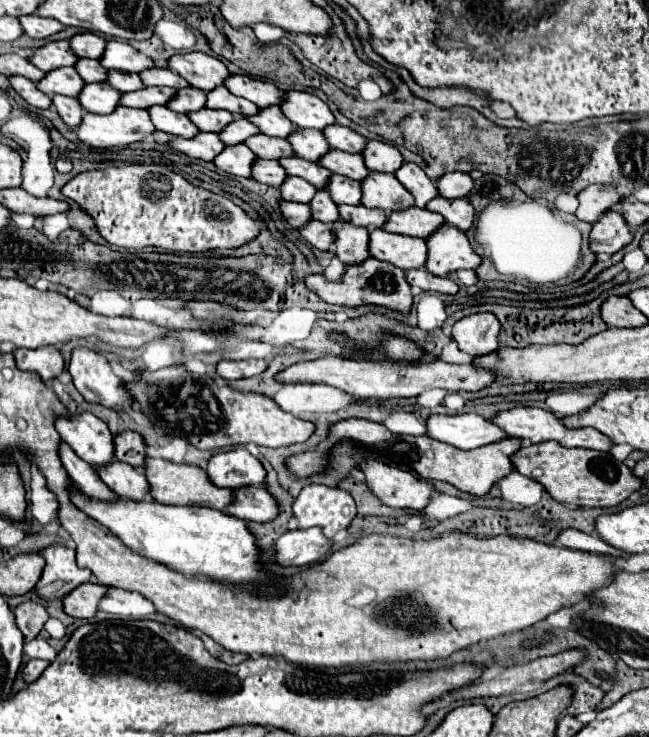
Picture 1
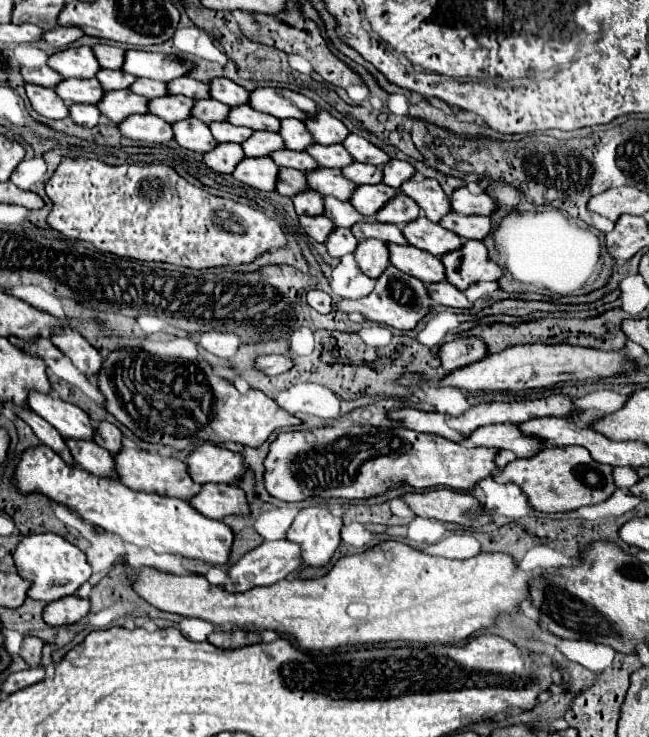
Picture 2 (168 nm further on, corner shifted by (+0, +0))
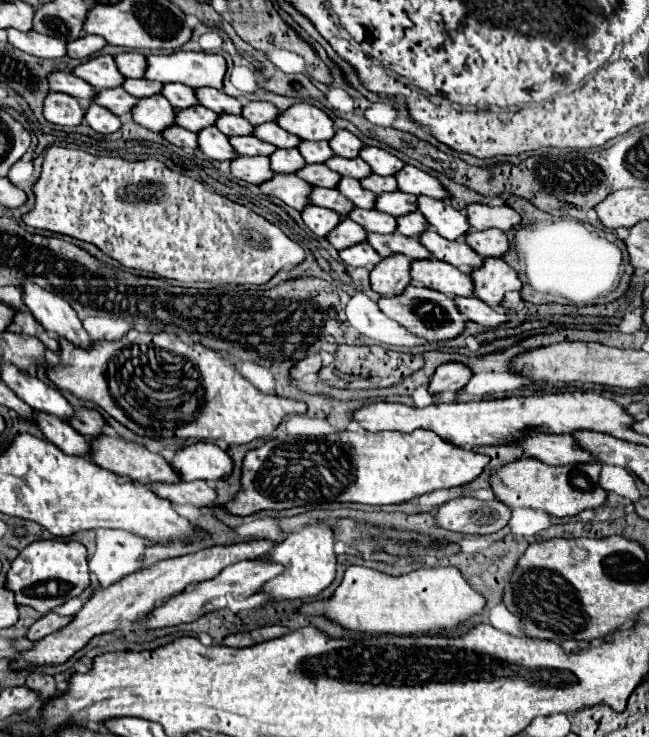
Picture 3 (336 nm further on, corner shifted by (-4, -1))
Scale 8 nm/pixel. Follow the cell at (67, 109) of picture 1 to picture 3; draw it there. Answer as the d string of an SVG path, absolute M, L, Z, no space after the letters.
M98 104L88 106L84 120L90 124L92 130L96 130L100 134L112 134L112 132L120 130L120 126L122 126L122 122L120 122L120 118L116 114L112 114L110 110L104 110Z

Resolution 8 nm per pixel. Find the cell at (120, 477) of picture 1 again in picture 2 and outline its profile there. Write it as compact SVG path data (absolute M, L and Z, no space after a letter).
M66 441L76 465L98 477L116 477L114 457L94 441Z

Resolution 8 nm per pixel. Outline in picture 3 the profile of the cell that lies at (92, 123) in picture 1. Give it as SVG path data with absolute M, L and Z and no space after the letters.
M176 124L174 126L168 126L160 134L164 136L164 140L168 140L174 146L180 146L180 148L196 148L196 134L190 132L190 130L184 130L184 128L176 126Z

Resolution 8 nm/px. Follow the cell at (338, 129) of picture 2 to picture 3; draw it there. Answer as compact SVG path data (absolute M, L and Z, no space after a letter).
M336 130L334 138L330 140L330 148L334 150L334 154L344 156L344 158L354 158L358 156L362 142L348 130Z

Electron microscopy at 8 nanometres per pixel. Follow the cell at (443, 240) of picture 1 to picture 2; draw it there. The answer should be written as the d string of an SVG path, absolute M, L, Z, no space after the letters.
M466 241L462 247L440 257L446 267L446 277L454 287L466 291L478 281L498 281L502 277L500 265L490 259L482 241Z

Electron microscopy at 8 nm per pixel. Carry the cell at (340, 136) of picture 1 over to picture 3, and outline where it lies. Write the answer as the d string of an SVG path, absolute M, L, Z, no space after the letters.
M364 146L360 150L360 158L372 168L374 174L380 174L380 176L392 176L402 168L402 160L398 156L376 146Z

